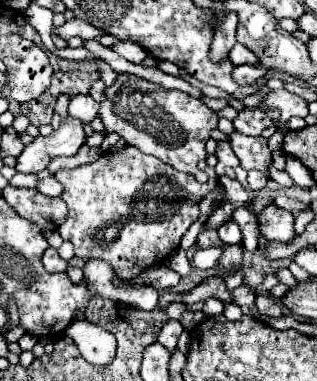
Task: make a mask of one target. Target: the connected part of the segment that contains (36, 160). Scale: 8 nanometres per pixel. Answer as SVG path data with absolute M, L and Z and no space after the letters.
M68 117L62 121L60 129L56 129L48 137L36 137L32 145L24 147L24 151L18 157L16 171L24 173L40 173L48 167L48 163L54 157L60 155L76 155L78 149L84 145L86 135L84 135L84 125L82 121L74 121Z

